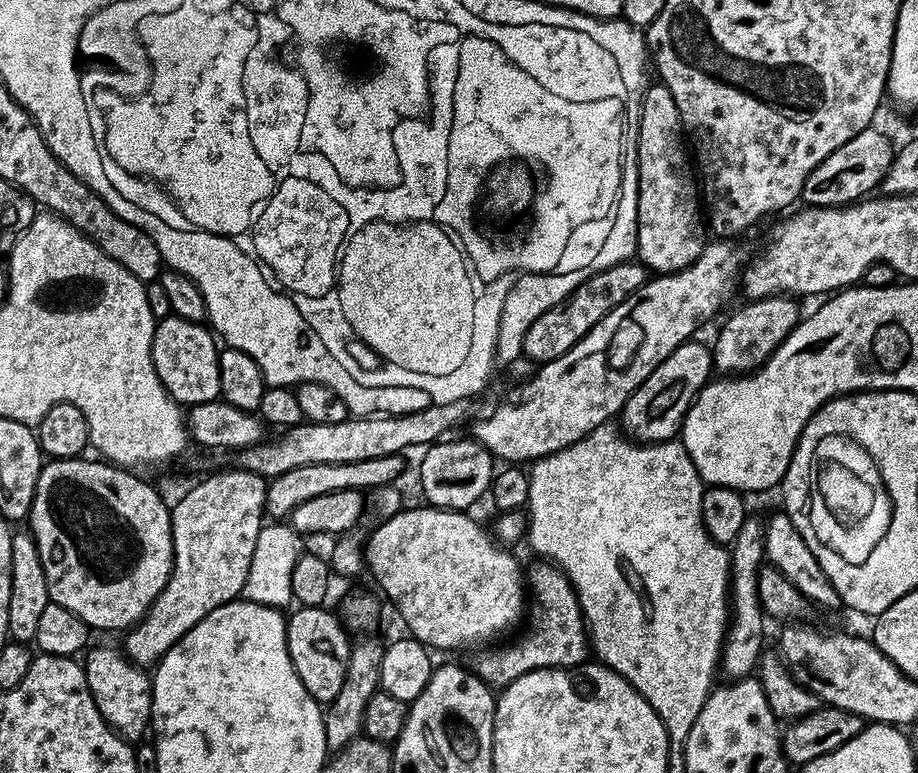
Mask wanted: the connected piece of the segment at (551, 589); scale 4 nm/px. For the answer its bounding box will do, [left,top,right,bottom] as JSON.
[474,563,590,690]

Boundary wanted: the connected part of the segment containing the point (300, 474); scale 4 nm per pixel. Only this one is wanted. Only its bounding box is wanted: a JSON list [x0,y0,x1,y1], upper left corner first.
[264,454,404,522]

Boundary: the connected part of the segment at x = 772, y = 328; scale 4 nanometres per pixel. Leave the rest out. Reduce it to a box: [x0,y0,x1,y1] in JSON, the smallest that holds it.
[711,295,802,374]

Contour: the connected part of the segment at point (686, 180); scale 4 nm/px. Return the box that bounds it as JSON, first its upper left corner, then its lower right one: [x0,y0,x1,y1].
[634,83,706,274]

